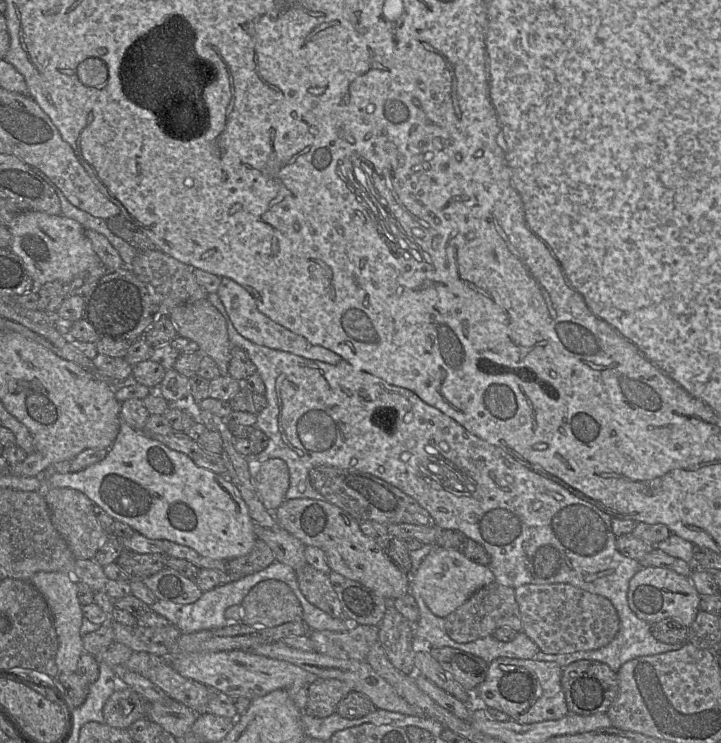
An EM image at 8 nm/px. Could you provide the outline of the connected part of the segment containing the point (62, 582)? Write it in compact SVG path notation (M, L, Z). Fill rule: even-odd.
M44 572L35 573L29 582L43 595L51 611L54 628L58 638L58 650L55 656L55 663L59 673L75 673L78 662L83 652L83 641L80 634L82 620L82 605L80 604L77 592L78 582L71 573L66 572Z

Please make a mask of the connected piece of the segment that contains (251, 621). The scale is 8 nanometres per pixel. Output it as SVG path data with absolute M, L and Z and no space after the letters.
M268 579L256 584L241 603L241 622L258 627L276 627L302 621L301 604L283 581Z

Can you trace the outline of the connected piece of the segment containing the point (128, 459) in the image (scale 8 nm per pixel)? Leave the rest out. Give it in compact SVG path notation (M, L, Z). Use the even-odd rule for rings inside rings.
M121 421L119 433L114 443L109 448L108 454L103 460L78 472L51 473L47 476L41 475L40 478L43 480L43 490L49 488L72 488L78 490L84 493L95 505L101 507L114 520L126 523L133 528L135 532L150 539L168 540L187 546L204 557L229 561L248 554L253 549L255 542L258 539L254 530L254 521L250 517L246 503L240 496L236 487L226 476L219 475L211 470L197 466L186 454L170 449L158 440L154 440L150 436L144 434L142 431L134 430L123 421Z

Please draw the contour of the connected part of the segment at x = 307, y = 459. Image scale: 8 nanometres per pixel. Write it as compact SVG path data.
M208 293L206 299L224 317L227 324L229 341L232 344L232 346L242 348L243 350L246 351L249 358L257 368L256 373L260 375L260 377L262 378L266 386L265 395L267 398L267 406L264 408L264 410L262 410L259 414L257 414L257 422L255 424L255 427L259 428L266 434L266 436L268 437L268 445L261 453L252 455L248 457L248 459L254 459L259 462L264 462L268 459L279 458L282 459L287 464L289 470L289 488L285 496L286 500L303 499L303 498L324 500L323 496L312 487L309 480L310 470L316 466L337 467L340 469L358 470L360 472L366 472L372 474L380 479L383 479L384 481L400 489L405 494L414 498L423 508L425 508L429 512L429 514L432 516L432 518L435 521L435 525L440 530L460 531L467 538L472 539L475 542L481 544L485 548L487 553L490 555L491 561L488 567L490 568L490 570L493 572L495 576L495 582L504 586L512 587L514 589L525 584L568 583L582 590L588 591L593 594L601 595L607 598L615 607L620 620L620 629L617 635L615 636L615 638L609 644L597 650L579 651L579 652L573 652L569 654L545 654L523 631L517 632L517 635L514 638L514 640L510 642L502 642L500 640L497 640L491 635L468 643L458 643L452 640L446 633L444 618L434 615L427 607L427 605L425 604L424 600L419 595L419 593L415 589L410 590L411 578L418 570L423 559L436 548L441 548L436 546L436 544L423 544L423 546L420 549L409 552L410 559L411 559L411 569L408 573L409 593L414 597L419 609L419 619L414 625L415 637L418 640L419 647L425 646L427 649L442 648L442 647L457 648L482 658L488 664L490 664L492 661L494 661L497 658L507 657L507 658L518 658L518 659L537 659L541 661L556 662L562 668L564 668L570 663L578 660L596 660L607 664L614 672L618 673L621 666L627 661L630 661L632 659L641 656L651 656L651 655L666 653L668 651L678 650L684 645L684 644L674 644L674 645L665 644L656 640L650 631L650 624L637 617L637 615L629 607L628 597L627 597L629 582L631 578L640 569L641 565L638 560L624 556L618 551L616 545L617 536L614 534L612 530L612 523L611 523L612 517L609 514L600 510L595 505L578 498L577 496L575 496L574 494L569 492L566 488L557 484L556 482L548 478L545 478L539 475L538 473L530 470L529 468L521 464L513 456L511 456L501 448L496 447L490 443L487 443L486 441L479 438L478 436L470 433L468 430L466 430L463 426L461 426L451 417L447 416L439 409L428 405L423 400L421 400L415 393L413 393L412 391L406 388L388 384L384 380L374 376L371 373L356 369L351 364L346 362L344 359L342 359L337 364L329 364L318 360L307 359L286 351L271 349L249 341L248 339L241 336L234 328L234 325L221 299L216 293Z

